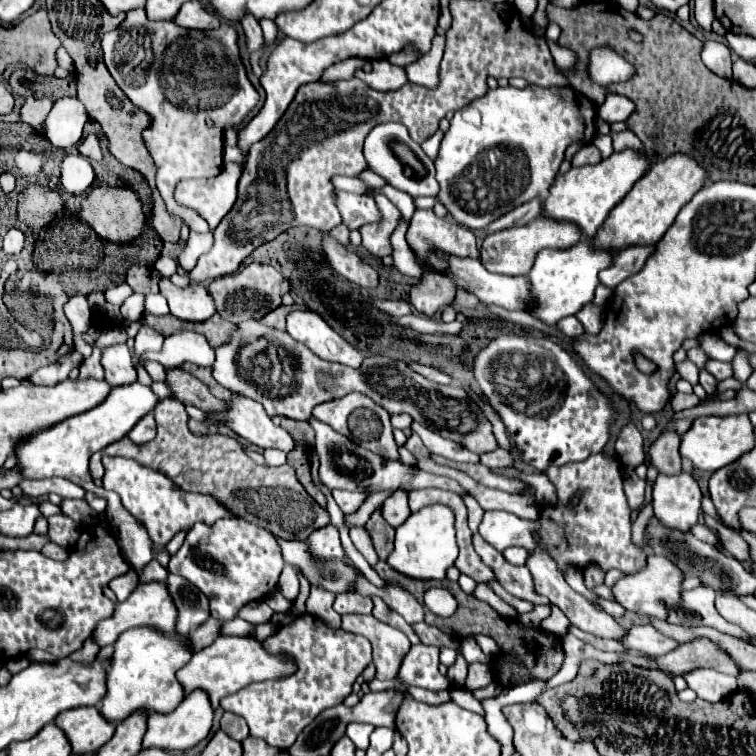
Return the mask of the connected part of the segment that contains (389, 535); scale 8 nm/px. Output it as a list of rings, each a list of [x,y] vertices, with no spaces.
[[[380,508],[376,510],[376,514],[370,516],[366,528],[372,534],[376,552],[380,556],[380,560],[386,560],[386,556],[392,552],[392,544],[394,544],[394,528],[386,524],[384,516],[380,516]]]

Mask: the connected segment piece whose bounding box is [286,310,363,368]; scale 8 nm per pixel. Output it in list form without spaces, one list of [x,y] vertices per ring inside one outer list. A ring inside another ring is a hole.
[[[294,310],[288,314],[286,330],[294,340],[306,344],[316,356],[352,368],[360,368],[362,354],[348,344],[336,330],[332,330],[326,320],[314,310]],[[358,364],[358,366],[356,366]]]

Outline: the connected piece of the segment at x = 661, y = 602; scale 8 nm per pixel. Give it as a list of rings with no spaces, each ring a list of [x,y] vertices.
[[[650,554],[644,570],[640,570],[638,574],[620,578],[612,590],[618,604],[622,604],[626,610],[638,612],[642,616],[656,616],[656,618],[666,620],[670,608],[676,608],[676,604],[680,604],[682,580],[684,580],[684,572],[680,572],[680,568],[672,560]]]

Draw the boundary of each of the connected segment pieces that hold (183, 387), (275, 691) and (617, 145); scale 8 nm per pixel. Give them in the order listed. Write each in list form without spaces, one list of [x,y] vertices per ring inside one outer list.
[[[170,370],[166,376],[166,382],[172,386],[176,398],[182,404],[192,404],[204,412],[224,408],[222,400],[216,400],[210,394],[206,384],[202,384],[198,378],[194,378],[192,374],[188,374],[184,370]]]
[[[300,614],[292,624],[282,626],[264,640],[268,650],[292,650],[298,670],[284,680],[266,680],[250,684],[248,688],[226,696],[220,706],[242,716],[248,722],[250,736],[262,738],[274,748],[288,750],[298,734],[326,708],[338,706],[350,692],[356,678],[372,660],[372,646],[368,638],[348,634],[342,628],[328,628],[312,614]]]
[[[622,130],[622,132],[612,132],[612,140],[614,140],[614,150],[624,150],[624,148],[634,148],[634,150],[642,150],[642,144],[638,140],[638,136],[632,130]]]

